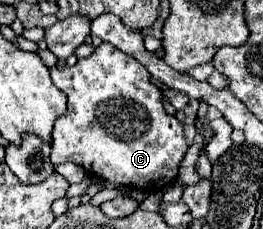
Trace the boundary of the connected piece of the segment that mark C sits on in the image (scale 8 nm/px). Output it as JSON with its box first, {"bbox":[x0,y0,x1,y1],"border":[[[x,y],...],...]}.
{"bbox":[50,44,188,190],"border":[[[100,44],[88,58],[80,58],[72,68],[52,68],[50,72],[52,82],[68,96],[68,112],[54,124],[52,164],[76,162],[88,174],[94,174],[114,186],[162,190],[174,182],[178,166],[188,150],[184,126],[176,116],[166,114],[160,88],[138,60],[120,52],[112,44]]]}

